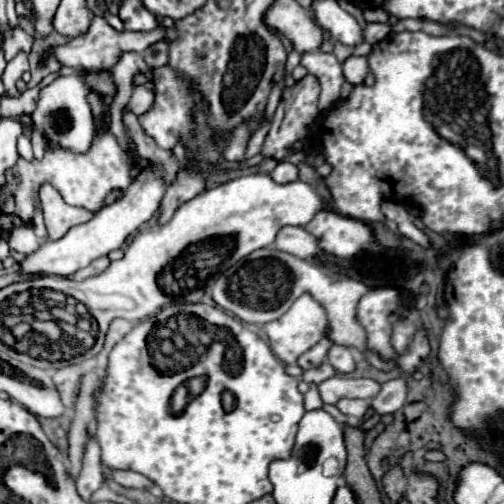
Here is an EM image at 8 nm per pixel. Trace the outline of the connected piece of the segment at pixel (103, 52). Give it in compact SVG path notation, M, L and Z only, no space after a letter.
M102 15L92 17L92 25L84 37L70 39L66 45L58 45L46 53L46 57L54 57L60 61L64 67L82 67L82 69L104 69L110 71L112 65L118 61L120 53L124 51L138 51L142 53L148 45L160 41L164 37L162 29L154 29L148 33L132 33L132 31L116 31L114 27L108 25L108 21Z

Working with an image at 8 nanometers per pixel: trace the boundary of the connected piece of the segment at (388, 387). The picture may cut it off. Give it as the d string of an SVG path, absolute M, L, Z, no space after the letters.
M390 379L382 385L382 391L372 399L372 407L378 415L398 411L406 401L406 379Z

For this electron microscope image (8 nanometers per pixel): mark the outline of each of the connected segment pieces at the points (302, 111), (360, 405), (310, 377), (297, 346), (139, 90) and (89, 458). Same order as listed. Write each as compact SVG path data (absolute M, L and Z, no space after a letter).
M306 75L304 79L296 81L296 85L292 87L286 87L282 91L282 99L278 103L278 109L274 113L274 119L272 119L272 125L270 125L270 131L266 135L266 141L262 145L262 155L268 157L268 159L276 159L276 161L282 161L284 157L290 155L290 149L292 145L306 137L306 133L310 131L310 125L314 123L316 115L318 115L318 95L320 95L320 85L318 85L318 79L314 75Z
M340 399L338 403L336 403L336 407L344 413L344 415L348 415L348 417L352 417L352 419L362 419L364 415L366 415L366 409L370 407L370 401L364 401L364 399Z
M322 363L320 367L314 367L314 369L308 369L308 371L304 371L304 375L302 375L302 379L306 381L306 383L322 383L322 381L326 381L328 377L334 377L336 375L336 371L332 369L332 365L330 363Z
M304 295L304 297L298 297L294 301L294 305L276 321L268 323L266 325L266 333L268 333L268 339L270 339L270 347L274 351L274 355L284 361L284 363L296 363L296 359L308 351L310 347L314 347L328 331L328 319L326 319L326 313L322 309L322 305L316 305L316 301L312 301L312 297Z
M136 85L132 89L132 97L130 97L130 109L140 115L144 111L148 111L152 107L154 101L154 93L148 89L148 85Z
M88 437L86 449L84 449L84 459L82 459L82 469L76 477L76 489L80 493L80 497L84 497L86 501L90 499L90 495L102 485L104 479L104 471L102 471L102 461L100 461L100 445L96 441L96 437Z

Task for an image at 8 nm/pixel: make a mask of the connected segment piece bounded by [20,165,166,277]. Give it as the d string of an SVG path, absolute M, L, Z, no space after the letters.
M150 165L148 169L144 169L132 181L132 185L124 191L122 199L114 201L112 205L104 205L92 221L72 227L58 241L44 241L34 253L30 253L24 261L20 261L20 273L22 275L62 275L62 277L70 277L78 269L88 267L94 259L106 257L110 251L120 249L122 243L126 241L126 237L132 235L142 223L152 219L152 215L160 207L164 191L166 191L164 181L158 177L156 167Z

